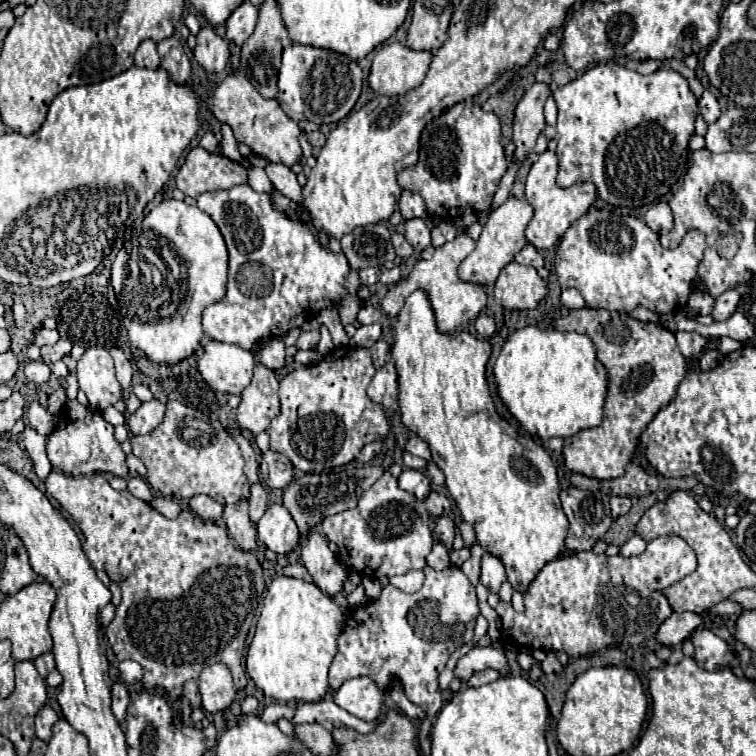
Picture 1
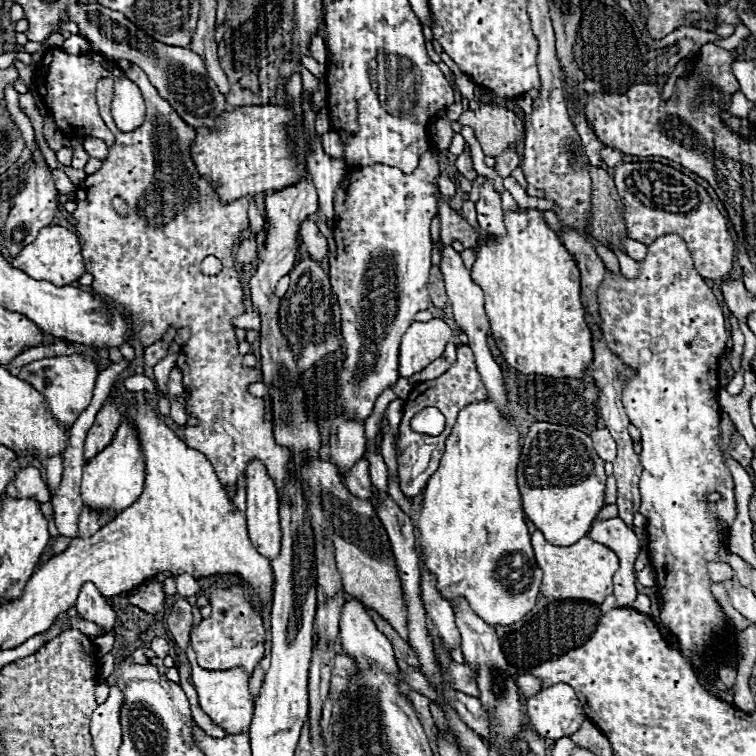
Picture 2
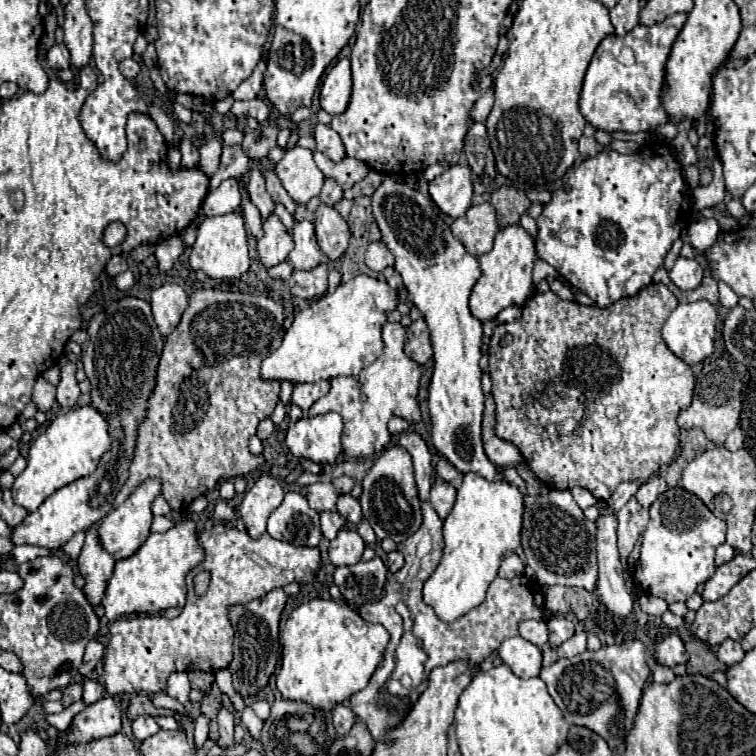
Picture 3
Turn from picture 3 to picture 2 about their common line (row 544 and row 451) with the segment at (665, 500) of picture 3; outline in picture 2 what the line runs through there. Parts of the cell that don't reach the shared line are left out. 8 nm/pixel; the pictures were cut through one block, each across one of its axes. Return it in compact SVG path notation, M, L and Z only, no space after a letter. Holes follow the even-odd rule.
M678 234L660 236L648 246L646 258L640 260L638 278L628 280L622 276L622 272L614 276L606 268L606 276L596 294L600 304L600 318L604 322L604 340L612 354L634 370L634 376L624 380L622 404L630 422L642 434L640 512L646 516L650 538L648 548L652 554L652 564L656 568L658 588L664 600L660 618L664 626L678 638L682 650L696 650L698 654L702 654L704 648L714 638L718 638L718 634L724 632L726 626L726 616L710 592L712 582L704 566L710 560L720 560L718 550L724 548L724 542L720 540L720 520L730 528L736 518L733 477L718 450L718 358L726 348L730 330L712 288L694 268L694 258L688 250L688 244ZM714 490L722 494L722 501L708 504L705 496Z

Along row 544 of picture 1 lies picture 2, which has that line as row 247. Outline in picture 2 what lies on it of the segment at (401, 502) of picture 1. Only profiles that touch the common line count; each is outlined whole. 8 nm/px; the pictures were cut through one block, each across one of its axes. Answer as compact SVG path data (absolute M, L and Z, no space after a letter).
M432 150L420 158L418 168L412 174L402 174L398 168L374 164L348 172L336 190L334 200L334 242L336 254L330 256L330 282L342 306L342 338L346 348L346 360L340 372L340 400L346 416L364 422L376 404L376 398L398 382L398 352L400 338L414 322L414 314L426 310L428 298L428 274L432 268L432 238L430 220L438 212L438 174L442 164L442 152Z

